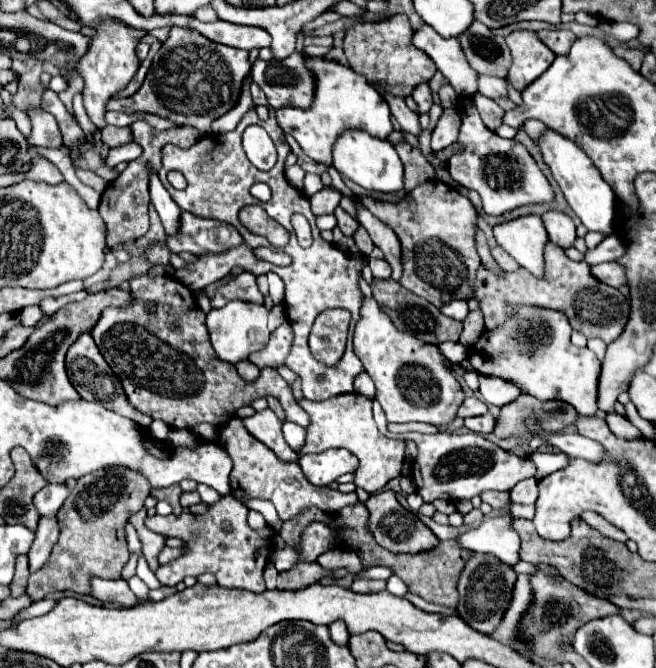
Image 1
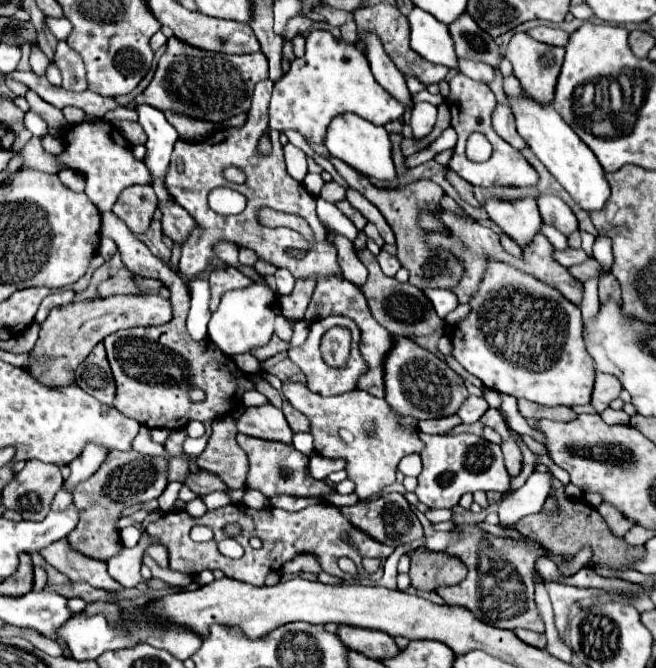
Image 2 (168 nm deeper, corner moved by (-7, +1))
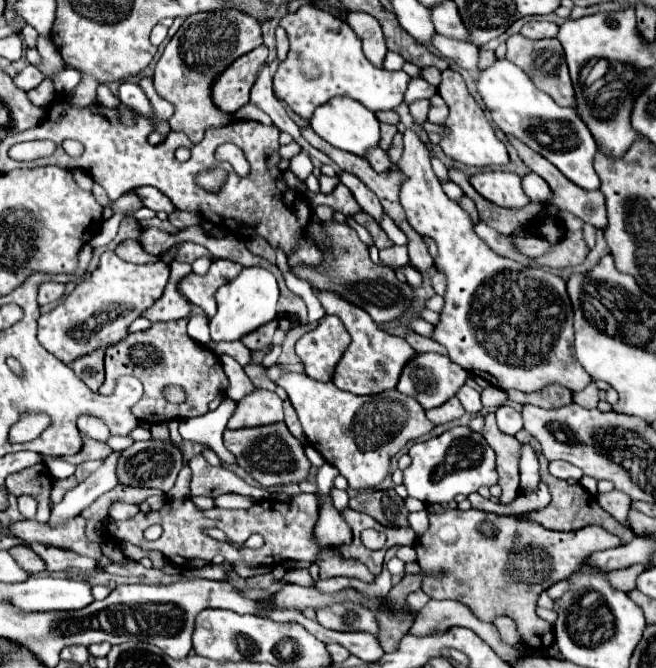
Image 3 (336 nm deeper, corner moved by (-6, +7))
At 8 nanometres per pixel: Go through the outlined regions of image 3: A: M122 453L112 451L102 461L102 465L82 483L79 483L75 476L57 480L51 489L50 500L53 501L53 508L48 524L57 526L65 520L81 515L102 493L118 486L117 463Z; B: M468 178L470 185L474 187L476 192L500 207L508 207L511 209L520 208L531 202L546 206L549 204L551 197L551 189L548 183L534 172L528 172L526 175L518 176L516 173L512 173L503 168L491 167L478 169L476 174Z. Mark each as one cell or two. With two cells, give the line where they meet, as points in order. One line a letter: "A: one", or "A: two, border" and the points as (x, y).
A: two, border (79, 484), (75, 485), (57, 503), (53, 504)
B: two, border (521, 176), (521, 189), (530, 202)

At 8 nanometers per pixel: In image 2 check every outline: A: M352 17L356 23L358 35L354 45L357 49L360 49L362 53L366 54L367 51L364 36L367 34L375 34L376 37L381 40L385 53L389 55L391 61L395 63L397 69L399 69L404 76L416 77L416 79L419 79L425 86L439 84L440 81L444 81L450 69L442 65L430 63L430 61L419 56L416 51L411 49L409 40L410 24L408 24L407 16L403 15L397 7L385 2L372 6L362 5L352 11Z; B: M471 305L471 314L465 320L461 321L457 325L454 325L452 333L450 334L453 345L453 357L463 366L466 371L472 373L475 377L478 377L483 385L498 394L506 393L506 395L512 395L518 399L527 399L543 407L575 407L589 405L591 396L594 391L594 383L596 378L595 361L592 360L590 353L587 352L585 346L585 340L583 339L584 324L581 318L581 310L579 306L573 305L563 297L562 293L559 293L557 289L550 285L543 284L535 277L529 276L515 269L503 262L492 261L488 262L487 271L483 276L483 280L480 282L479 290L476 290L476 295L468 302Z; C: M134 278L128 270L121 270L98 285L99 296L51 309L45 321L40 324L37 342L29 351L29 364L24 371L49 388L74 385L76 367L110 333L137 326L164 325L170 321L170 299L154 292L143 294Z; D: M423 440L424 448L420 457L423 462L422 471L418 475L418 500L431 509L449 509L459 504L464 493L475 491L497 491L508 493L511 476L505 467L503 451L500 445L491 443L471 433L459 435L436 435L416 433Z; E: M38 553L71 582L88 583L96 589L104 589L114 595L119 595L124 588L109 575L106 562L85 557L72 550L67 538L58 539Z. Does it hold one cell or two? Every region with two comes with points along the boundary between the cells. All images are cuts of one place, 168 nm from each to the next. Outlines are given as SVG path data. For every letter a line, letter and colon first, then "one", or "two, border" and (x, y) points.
A: one
B: one
C: two, border (142, 293), (117, 293), (99, 296)
D: one
E: one

